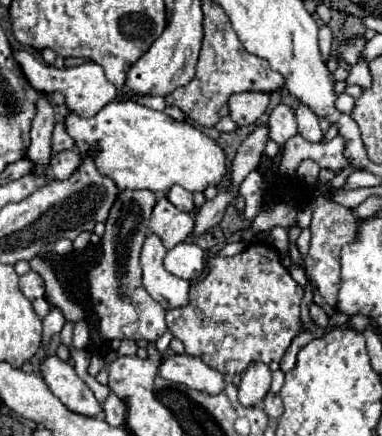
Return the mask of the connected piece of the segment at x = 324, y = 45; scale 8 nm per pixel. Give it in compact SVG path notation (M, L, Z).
M327 25L321 26L318 34L318 42L321 55L326 63L330 56L332 40L333 36L331 30L327 27Z

